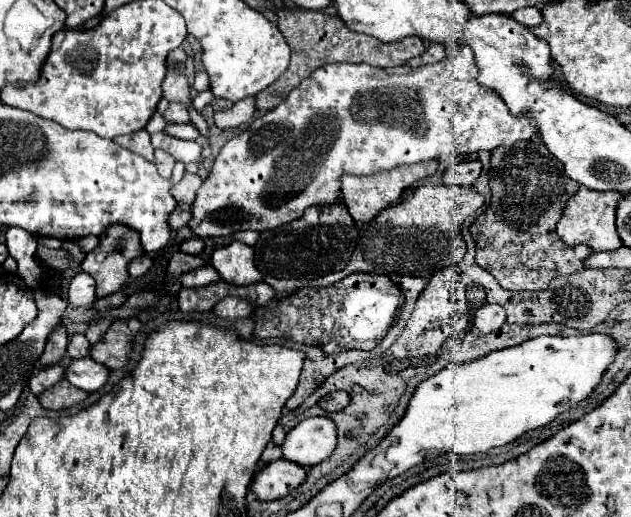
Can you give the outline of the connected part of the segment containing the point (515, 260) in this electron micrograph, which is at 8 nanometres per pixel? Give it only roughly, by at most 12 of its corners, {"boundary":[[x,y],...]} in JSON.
{"boundary":[[541,141],[491,151],[471,225],[503,289],[583,269],[555,233],[579,185]]}

